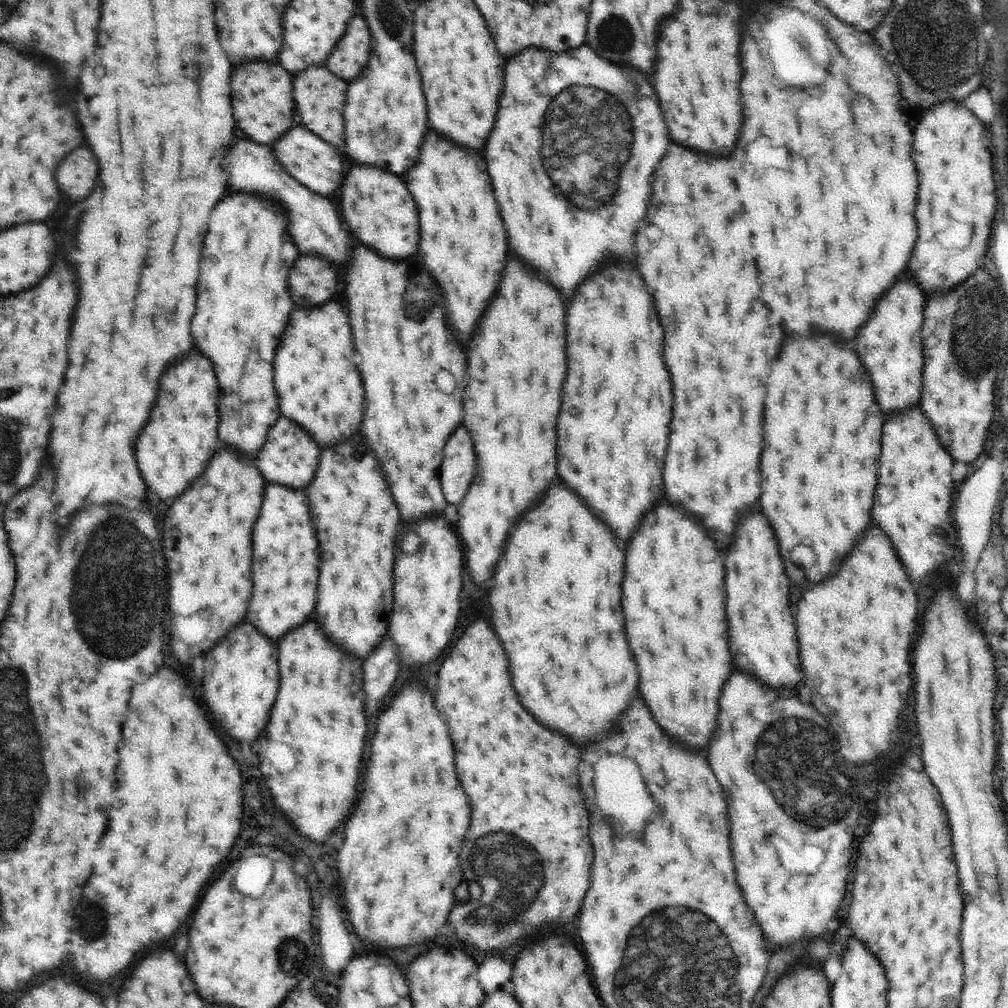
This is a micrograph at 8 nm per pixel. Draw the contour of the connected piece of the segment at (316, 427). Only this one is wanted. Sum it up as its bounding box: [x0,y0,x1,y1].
[274,300,364,448]

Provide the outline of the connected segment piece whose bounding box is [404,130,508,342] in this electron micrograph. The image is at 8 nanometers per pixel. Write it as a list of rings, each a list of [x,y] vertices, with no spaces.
[[[434,130],[426,132],[424,146],[420,148],[418,162],[408,170],[408,176],[412,182],[408,182],[408,190],[414,196],[414,202],[420,212],[420,246],[418,252],[424,260],[426,270],[436,278],[436,282],[446,292],[446,310],[448,310],[448,322],[452,324],[456,338],[460,342],[470,340],[472,332],[476,330],[476,322],[482,316],[486,304],[490,304],[500,276],[506,262],[508,252],[508,238],[506,228],[500,216],[500,208],[494,198],[492,180],[488,176],[486,160],[478,150],[468,150],[464,146],[458,146],[450,140],[434,140],[430,134],[436,134]]]

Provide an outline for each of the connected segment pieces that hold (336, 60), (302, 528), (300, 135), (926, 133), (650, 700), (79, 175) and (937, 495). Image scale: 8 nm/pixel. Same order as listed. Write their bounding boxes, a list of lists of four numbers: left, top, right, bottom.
[[326,16,370,83],[248,484,320,640],[274,124,344,196],[908,100,996,296],[622,496,732,748],[56,146,98,200],[872,406,958,582]]

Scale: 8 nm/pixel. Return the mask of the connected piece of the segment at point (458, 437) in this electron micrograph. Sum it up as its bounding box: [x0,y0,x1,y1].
[440,426,476,504]

